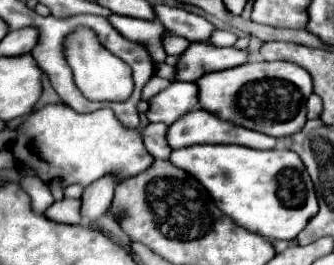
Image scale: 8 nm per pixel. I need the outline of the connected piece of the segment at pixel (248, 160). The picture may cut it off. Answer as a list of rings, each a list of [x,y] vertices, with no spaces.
[[[191,145],[177,151],[171,151],[169,161],[175,167],[181,167],[183,171],[191,173],[199,179],[199,183],[211,193],[217,207],[235,219],[237,225],[259,233],[263,237],[271,239],[295,239],[311,217],[317,215],[317,195],[313,189],[313,183],[305,171],[305,165],[301,159],[289,151],[289,149],[269,149],[269,151],[257,151],[243,145]]]

